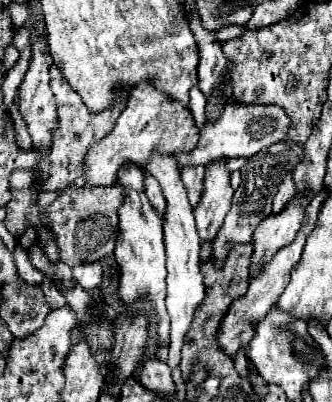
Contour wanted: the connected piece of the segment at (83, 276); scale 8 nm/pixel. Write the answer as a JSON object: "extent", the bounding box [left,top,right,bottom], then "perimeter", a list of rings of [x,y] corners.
{"extent":[73,262,101,290],"perimeter":[[[91,262],[91,264],[81,264],[73,268],[73,278],[77,280],[77,284],[85,290],[95,290],[101,284],[101,264],[99,262]]]}

